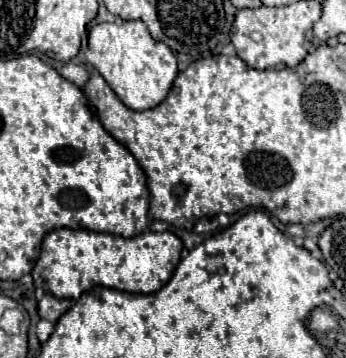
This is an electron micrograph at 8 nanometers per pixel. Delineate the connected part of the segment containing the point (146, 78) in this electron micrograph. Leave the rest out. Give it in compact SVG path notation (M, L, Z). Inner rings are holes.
M126 20L122 24L96 24L92 30L87 32L88 51L80 56L80 51L76 57L65 64L78 64L78 66L93 67L98 70L108 86L116 92L116 96L132 110L150 110L156 108L170 92L176 76L178 76L178 66L176 66L176 56L174 52L164 44L156 42L148 28L144 26L142 20Z

